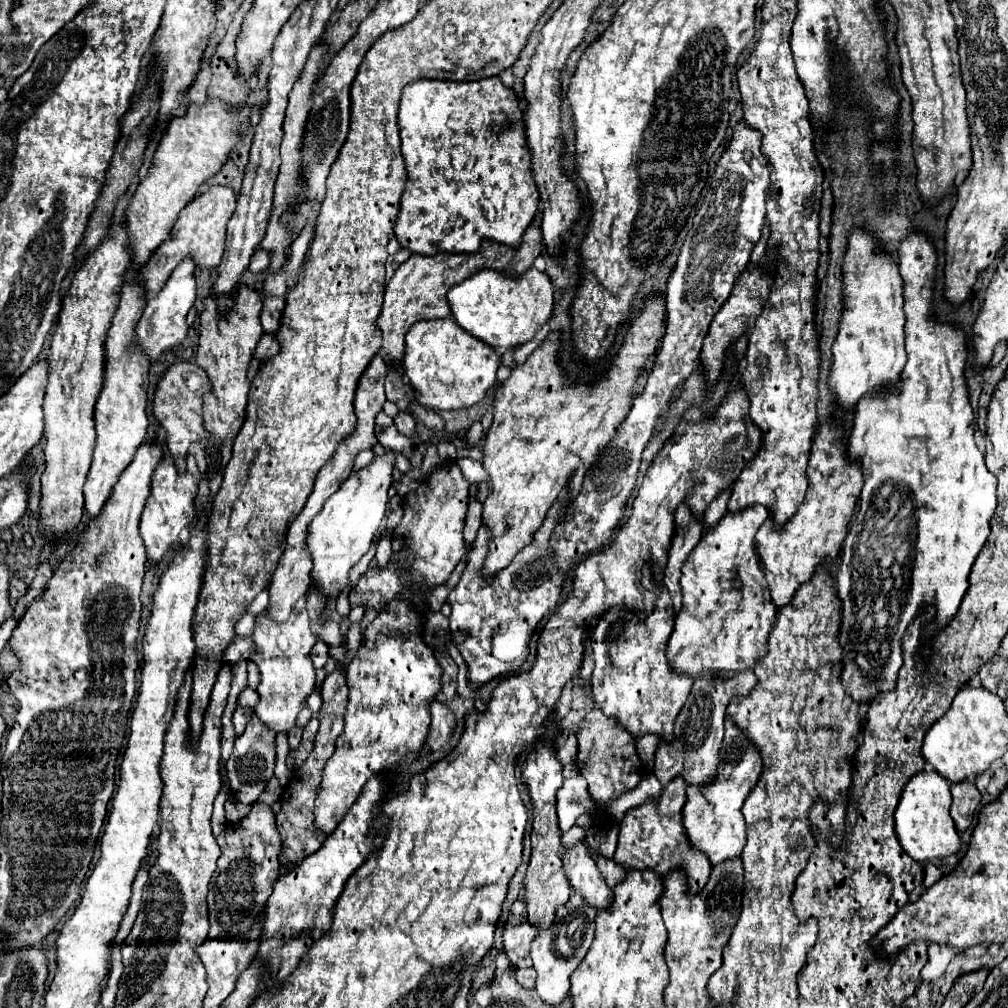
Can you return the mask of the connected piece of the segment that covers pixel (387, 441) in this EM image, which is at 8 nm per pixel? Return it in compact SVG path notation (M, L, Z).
M389 426L379 434L379 444L387 450L401 452L405 458L409 458L413 452L413 442L409 438L405 438L403 434L399 434L395 426Z

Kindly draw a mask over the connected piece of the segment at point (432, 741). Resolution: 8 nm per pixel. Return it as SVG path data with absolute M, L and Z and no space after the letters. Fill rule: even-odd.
M437 700L429 702L429 712L431 712L431 726L427 736L427 746L431 750L437 750L449 740L455 726L455 714Z

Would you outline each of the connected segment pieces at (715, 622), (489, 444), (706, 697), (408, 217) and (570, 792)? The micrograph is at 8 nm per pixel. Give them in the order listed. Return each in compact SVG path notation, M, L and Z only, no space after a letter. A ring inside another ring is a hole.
M761 506L745 508L741 512L727 512L715 528L711 528L691 556L685 560L681 568L681 592L683 592L683 608L675 618L673 634L667 640L667 662L671 672L689 676L693 680L703 678L705 674L729 676L733 672L753 670L761 658L765 656L767 638L775 624L777 610L769 600L769 590L765 588L765 576L757 564L757 554L753 552L753 536L757 528L769 518L769 512Z
M653 294L641 314L631 320L629 332L625 336L625 342L609 368L609 372L599 380L597 386L573 386L567 382L565 374L557 366L557 348L559 348L559 334L551 332L543 344L527 358L525 364L513 366L509 378L501 382L495 390L493 398L493 422L491 428L485 434L483 442L483 458L481 464L491 476L491 492L483 502L481 520L483 526L489 528L491 540L489 540L489 552L485 556L485 564L481 568L481 574L485 582L491 582L491 578L505 568L527 544L531 544L535 532L541 528L547 510L557 502L563 488L573 488L573 496L579 494L583 476L595 462L597 454L605 444L613 438L617 426L621 420L625 420L627 410L631 406L633 396L633 384L643 374L643 368L647 360L655 354L657 342L665 334L663 328L665 322L665 300L657 294Z
M745 672L745 676L733 676L733 680L701 680L701 684L693 684L689 700L685 708L681 708L675 720L675 734L671 744L659 744L655 752L655 768L653 774L657 780L667 786L673 778L681 776L687 786L707 786L719 774L719 752L723 748L723 722L727 704L735 696L747 696L757 684L753 672Z
M499 76L483 78L477 82L441 82L441 80L417 80L415 84L407 84L401 94L399 104L399 134L401 134L401 154L405 158L407 166L407 184L401 196L399 214L395 220L395 238L399 240L401 248L413 252L413 254L437 254L437 252L477 252L479 244L483 240L495 240L499 244L505 244L509 248L519 248L521 236L527 230L527 226L533 222L537 210L539 210L539 190L533 180L533 156L527 146L527 128L523 114L519 112L519 98L511 88L505 88L499 80Z
M581 776L569 778L563 782L563 786L557 790L557 818L559 818L559 830L569 830L577 816L593 812L593 800L589 800L589 792L585 788L585 780Z

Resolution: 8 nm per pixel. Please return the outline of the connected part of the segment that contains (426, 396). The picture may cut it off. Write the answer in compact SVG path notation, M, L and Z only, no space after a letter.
M455 318L423 320L407 332L403 356L405 376L419 394L419 402L433 410L457 410L479 402L495 384L501 356L489 344L463 330Z

